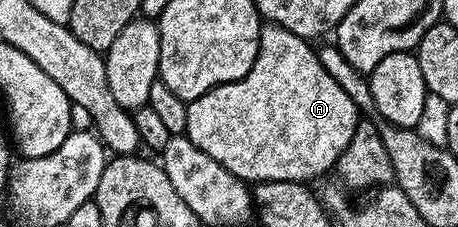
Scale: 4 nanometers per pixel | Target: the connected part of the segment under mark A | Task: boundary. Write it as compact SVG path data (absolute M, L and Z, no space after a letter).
M267 23L258 36L258 53L252 70L248 70L244 78L216 86L208 90L208 94L187 103L188 126L184 135L243 182L311 182L329 168L331 171L337 165L338 156L348 150L348 142L352 142L352 134L356 134L360 113L352 98L348 98L339 83L324 70L317 51L310 47L311 41Z

